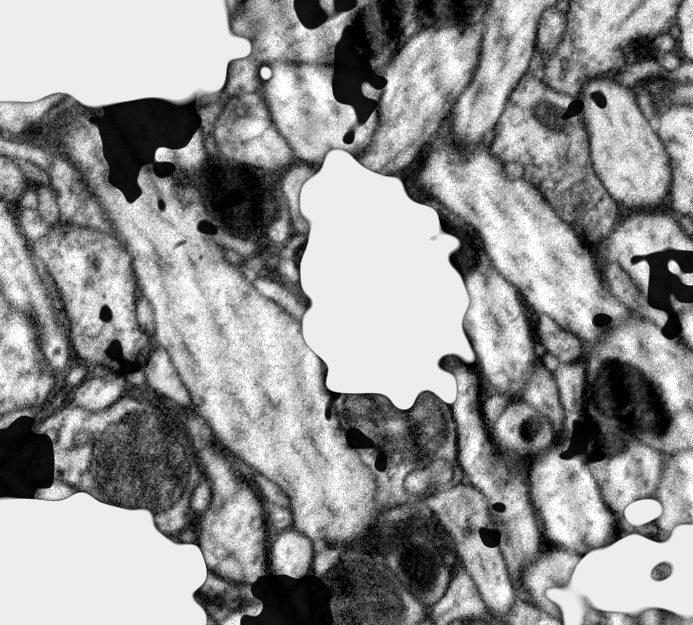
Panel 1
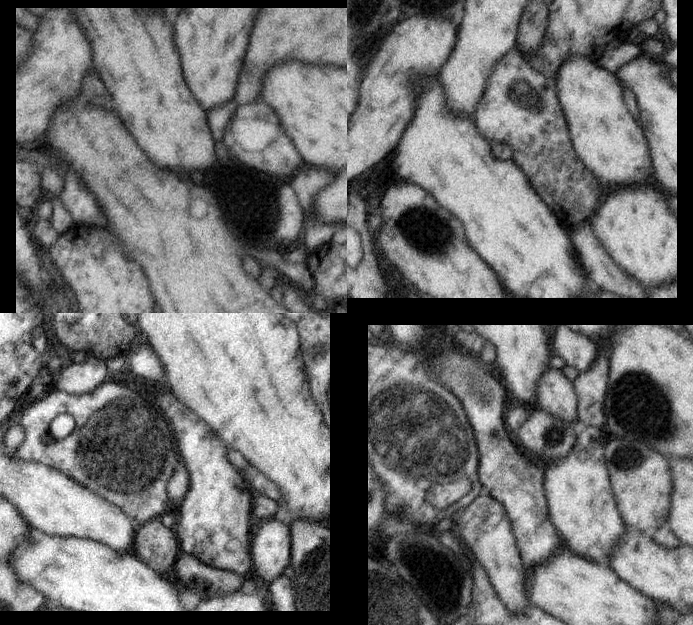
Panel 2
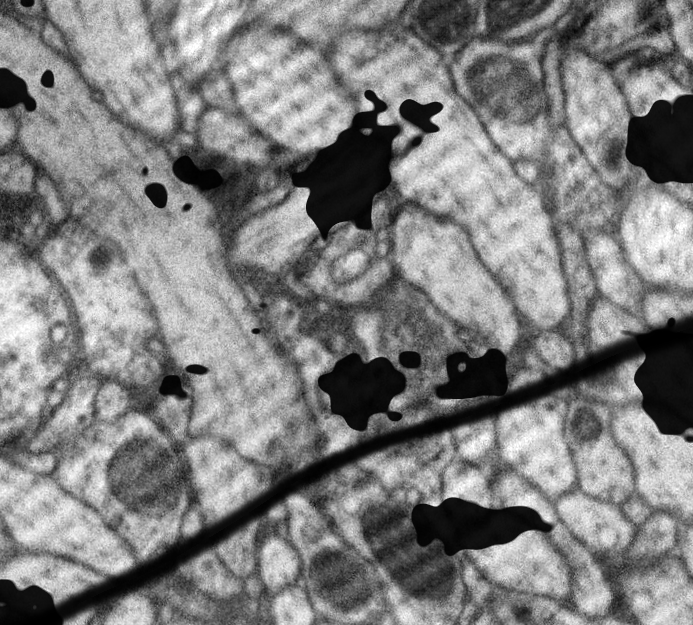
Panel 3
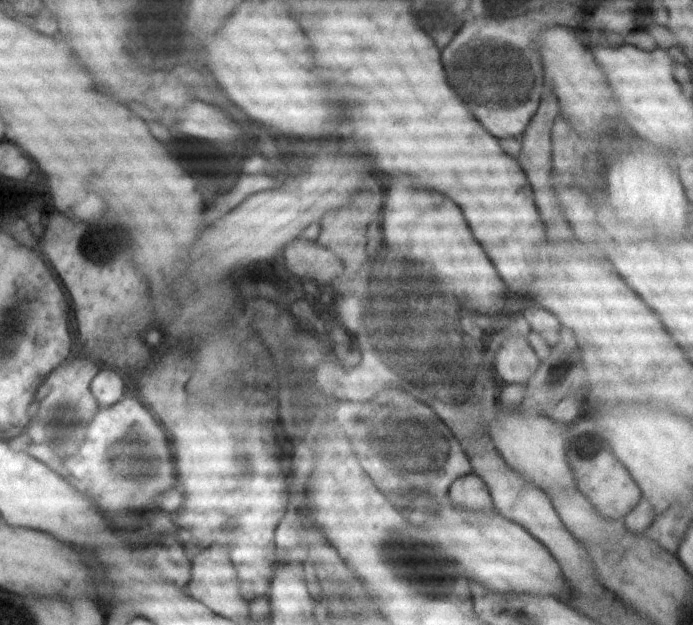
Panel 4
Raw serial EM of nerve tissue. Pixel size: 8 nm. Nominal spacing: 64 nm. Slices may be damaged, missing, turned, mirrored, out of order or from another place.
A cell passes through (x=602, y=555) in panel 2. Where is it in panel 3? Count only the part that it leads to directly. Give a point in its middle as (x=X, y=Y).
(x=531, y=439)

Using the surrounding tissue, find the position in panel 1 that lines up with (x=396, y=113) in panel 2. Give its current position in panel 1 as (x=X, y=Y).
(x=412, y=128)

